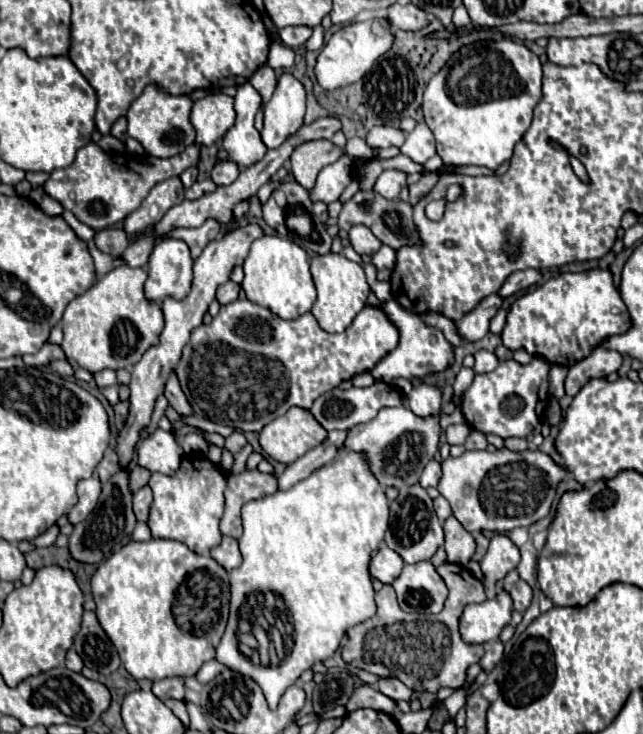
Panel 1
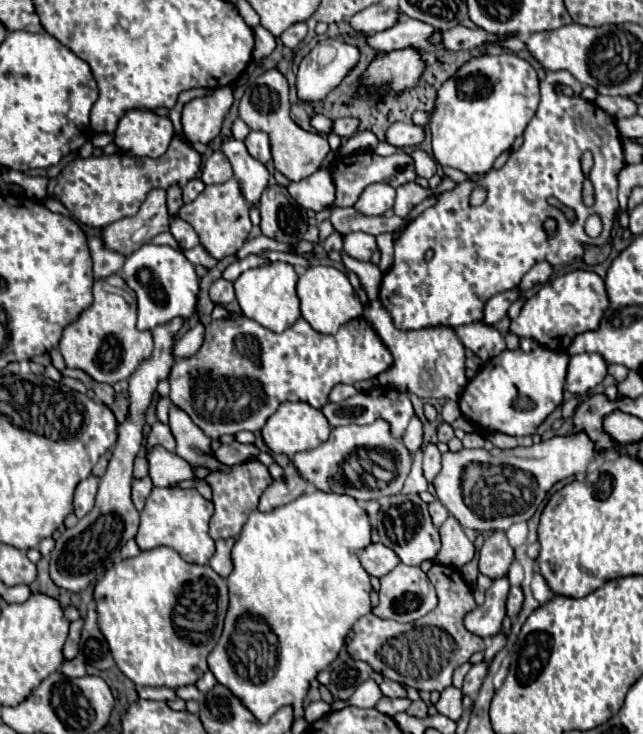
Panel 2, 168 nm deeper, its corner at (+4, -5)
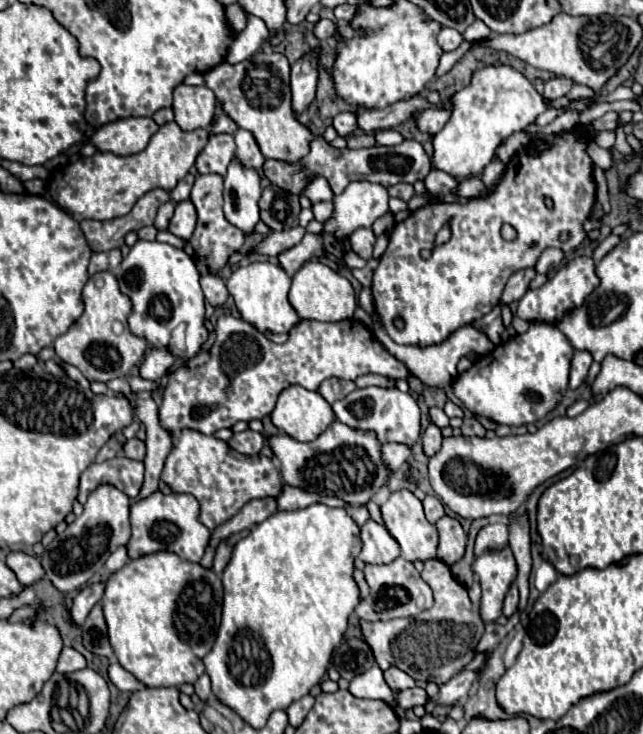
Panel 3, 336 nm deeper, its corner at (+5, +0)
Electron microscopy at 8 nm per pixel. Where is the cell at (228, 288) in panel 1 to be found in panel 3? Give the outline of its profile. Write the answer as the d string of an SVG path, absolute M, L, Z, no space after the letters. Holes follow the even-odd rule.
M203 275L201 277L201 289L203 289L205 299L213 307L221 307L229 297L229 291L227 291L227 287L219 275Z

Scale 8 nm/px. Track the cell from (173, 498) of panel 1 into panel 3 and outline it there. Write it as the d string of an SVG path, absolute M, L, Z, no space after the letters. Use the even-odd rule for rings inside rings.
M161 491L131 505L131 529L133 535L127 543L129 559L137 559L159 551L171 551L181 559L199 563L211 535L211 531L199 521L199 503L193 495L187 493L163 495Z

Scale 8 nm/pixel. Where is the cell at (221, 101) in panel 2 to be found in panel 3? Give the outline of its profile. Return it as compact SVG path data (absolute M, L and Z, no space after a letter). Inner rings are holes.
M181 83L173 91L173 113L175 113L175 123L183 131L195 131L199 127L209 127L213 119L217 99L211 89L205 85L199 87L189 87Z

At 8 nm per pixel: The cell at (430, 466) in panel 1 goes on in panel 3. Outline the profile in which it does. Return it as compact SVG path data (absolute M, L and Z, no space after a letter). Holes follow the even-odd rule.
M431 423L431 425L425 429L425 433L421 435L421 441L423 441L423 451L425 451L425 455L427 455L427 457L435 455L435 453L439 451L439 447L441 447L441 441L443 441L441 429L439 429L435 423Z

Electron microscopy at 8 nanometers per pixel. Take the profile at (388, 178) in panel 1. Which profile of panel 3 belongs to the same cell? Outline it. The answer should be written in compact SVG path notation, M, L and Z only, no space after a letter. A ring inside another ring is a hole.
M369 181L349 183L343 193L333 197L333 203L335 211L323 223L323 233L333 235L337 241L347 239L359 227L371 227L375 219L389 211L387 189Z

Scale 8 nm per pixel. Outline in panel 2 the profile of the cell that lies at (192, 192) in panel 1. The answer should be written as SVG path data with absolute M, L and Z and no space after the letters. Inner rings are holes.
M200 178L190 180L190 182L184 186L184 202L192 202L202 190L204 190L204 182L202 182Z

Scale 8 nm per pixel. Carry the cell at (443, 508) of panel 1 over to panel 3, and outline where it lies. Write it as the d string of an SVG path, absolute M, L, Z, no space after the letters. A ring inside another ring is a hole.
M427 495L423 499L423 509L425 509L425 517L429 523L437 523L445 515L441 501L437 497L431 497L431 495Z

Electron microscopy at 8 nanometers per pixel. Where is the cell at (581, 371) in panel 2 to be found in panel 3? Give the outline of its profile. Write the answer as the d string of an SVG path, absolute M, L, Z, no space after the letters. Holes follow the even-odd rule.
M575 351L573 359L571 359L571 375L569 375L569 389L577 389L585 377L587 377L587 371L593 363L593 357L587 353L587 351Z

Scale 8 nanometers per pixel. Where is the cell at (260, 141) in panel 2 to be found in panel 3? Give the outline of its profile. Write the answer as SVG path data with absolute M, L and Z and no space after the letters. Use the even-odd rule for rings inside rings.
M237 129L235 131L235 143L237 143L235 157L243 163L243 167L251 167L251 169L261 171L265 157L259 151L253 135L249 131L245 131L245 129Z

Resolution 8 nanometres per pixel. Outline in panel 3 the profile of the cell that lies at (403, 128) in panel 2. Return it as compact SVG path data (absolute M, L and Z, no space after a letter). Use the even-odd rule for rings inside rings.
M427 109L417 115L417 127L419 131L435 135L443 129L449 117L451 117L451 109Z

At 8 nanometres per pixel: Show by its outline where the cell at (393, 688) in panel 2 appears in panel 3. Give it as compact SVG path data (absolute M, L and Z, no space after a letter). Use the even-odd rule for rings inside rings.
M389 667L385 671L385 681L387 681L387 685L393 691L401 691L401 689L407 689L407 687L415 687L415 679L411 679L407 673L399 671L397 667Z

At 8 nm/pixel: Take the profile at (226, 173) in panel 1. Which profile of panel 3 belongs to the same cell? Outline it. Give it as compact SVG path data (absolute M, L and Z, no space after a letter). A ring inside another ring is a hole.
M221 133L221 135L209 135L207 145L197 155L195 167L199 173L217 173L225 175L229 163L235 155L235 139L233 135Z

